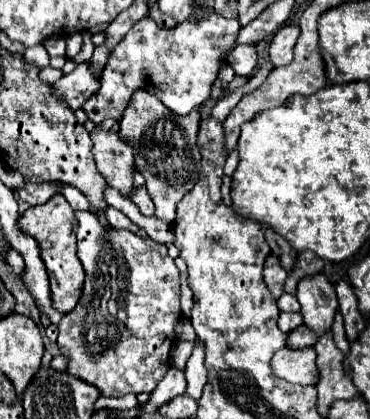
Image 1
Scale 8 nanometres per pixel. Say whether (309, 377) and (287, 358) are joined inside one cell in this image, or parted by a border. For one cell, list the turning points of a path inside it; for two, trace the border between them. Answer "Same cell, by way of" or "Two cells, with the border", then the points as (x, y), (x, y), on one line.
Same cell, by way of (300, 371)

